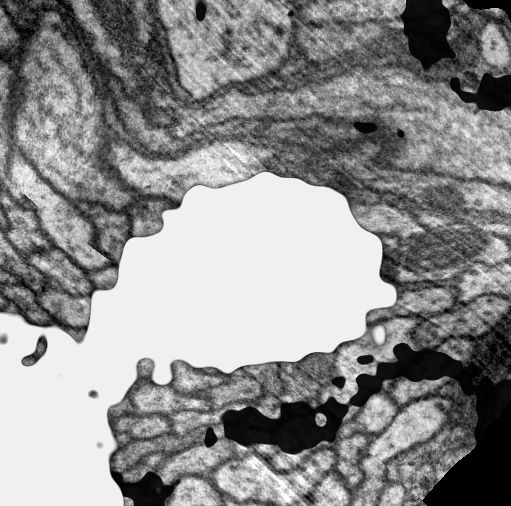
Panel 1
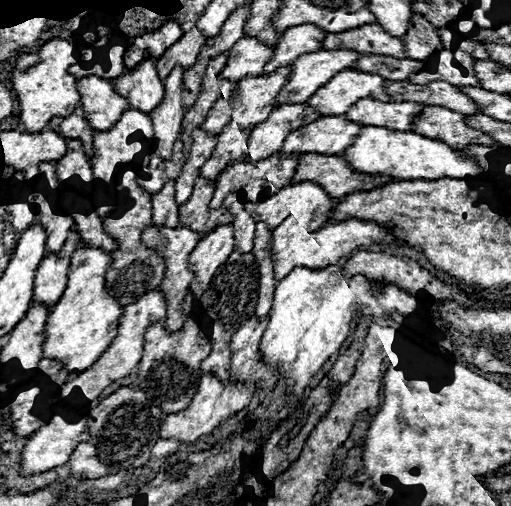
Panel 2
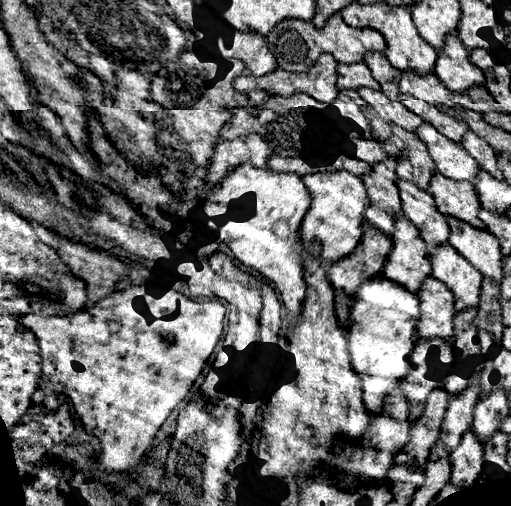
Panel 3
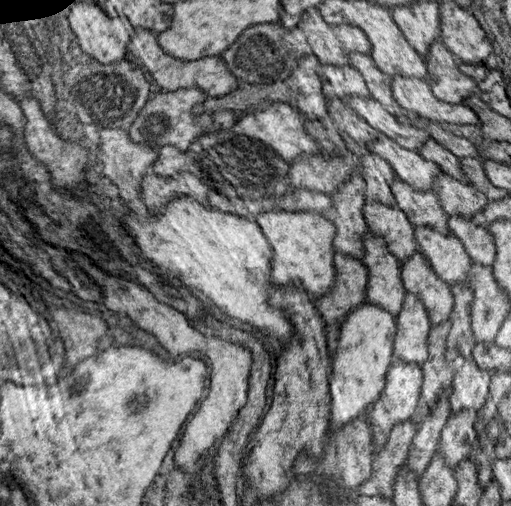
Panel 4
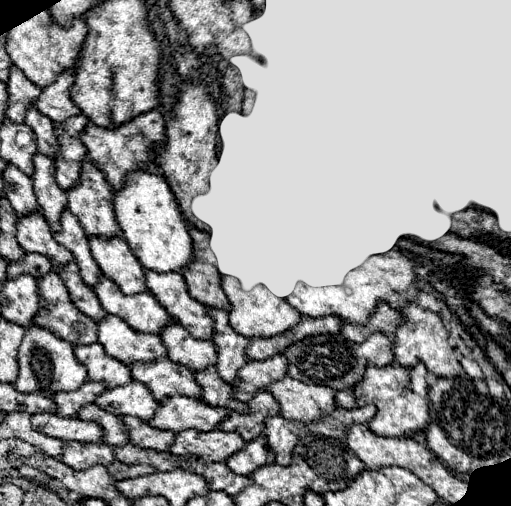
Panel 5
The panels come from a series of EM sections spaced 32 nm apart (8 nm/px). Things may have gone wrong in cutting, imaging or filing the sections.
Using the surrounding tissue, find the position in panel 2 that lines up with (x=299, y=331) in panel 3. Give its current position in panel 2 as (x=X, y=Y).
(x=386, y=226)

